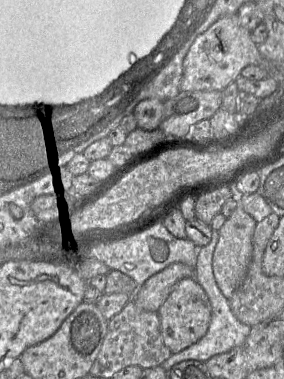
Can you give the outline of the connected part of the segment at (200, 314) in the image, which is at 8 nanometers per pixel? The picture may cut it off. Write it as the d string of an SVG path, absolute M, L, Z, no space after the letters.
M193 277L180 280L157 313L161 322L163 343L172 354L181 352L204 337L212 316L209 298L202 286Z

